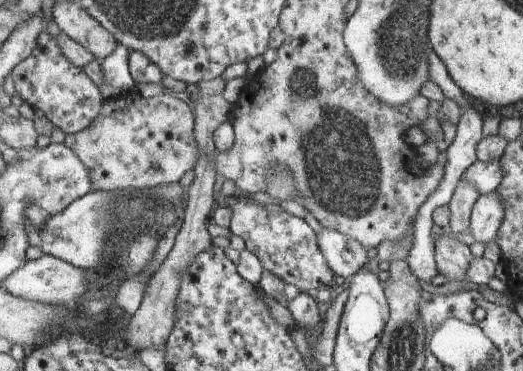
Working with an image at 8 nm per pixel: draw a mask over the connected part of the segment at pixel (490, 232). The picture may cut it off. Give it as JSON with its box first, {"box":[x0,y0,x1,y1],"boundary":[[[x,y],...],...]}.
{"box":[471,190,506,245],"boundary":[[[498,190],[490,194],[481,194],[473,208],[471,236],[484,245],[490,244],[504,224],[504,218],[506,218],[506,208],[502,204]]]}

